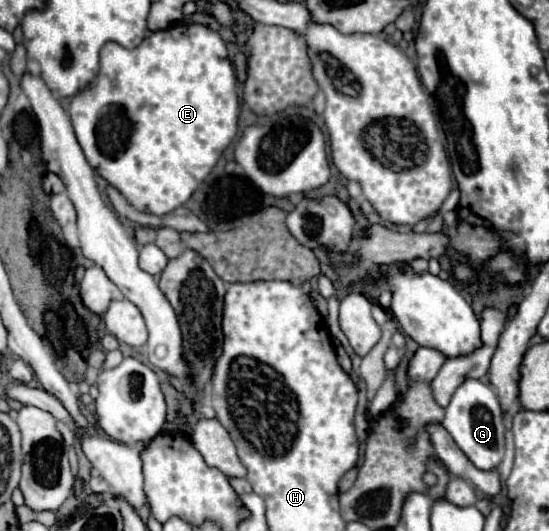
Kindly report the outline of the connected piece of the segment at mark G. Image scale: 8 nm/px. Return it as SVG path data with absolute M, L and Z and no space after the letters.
M467 379L451 397L449 405L445 407L443 427L451 433L459 449L467 455L467 459L481 471L493 471L501 465L505 457L505 427L503 427L503 411L499 397L495 391L477 381Z

